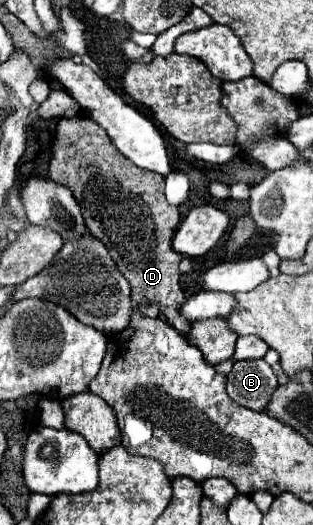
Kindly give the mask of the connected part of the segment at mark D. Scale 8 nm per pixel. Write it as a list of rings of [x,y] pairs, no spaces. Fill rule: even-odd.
[[[87,116],[59,120],[49,178],[73,192],[81,206],[87,230],[107,246],[119,272],[127,278],[133,302],[157,304],[167,322],[179,334],[187,336],[191,320],[183,318],[179,312],[181,304],[187,300],[179,284],[179,262],[183,256],[171,246],[181,214],[177,206],[171,206],[165,200],[165,178],[123,158],[111,138],[107,138],[107,132]],[[89,164],[99,166],[97,176],[87,174]]]

